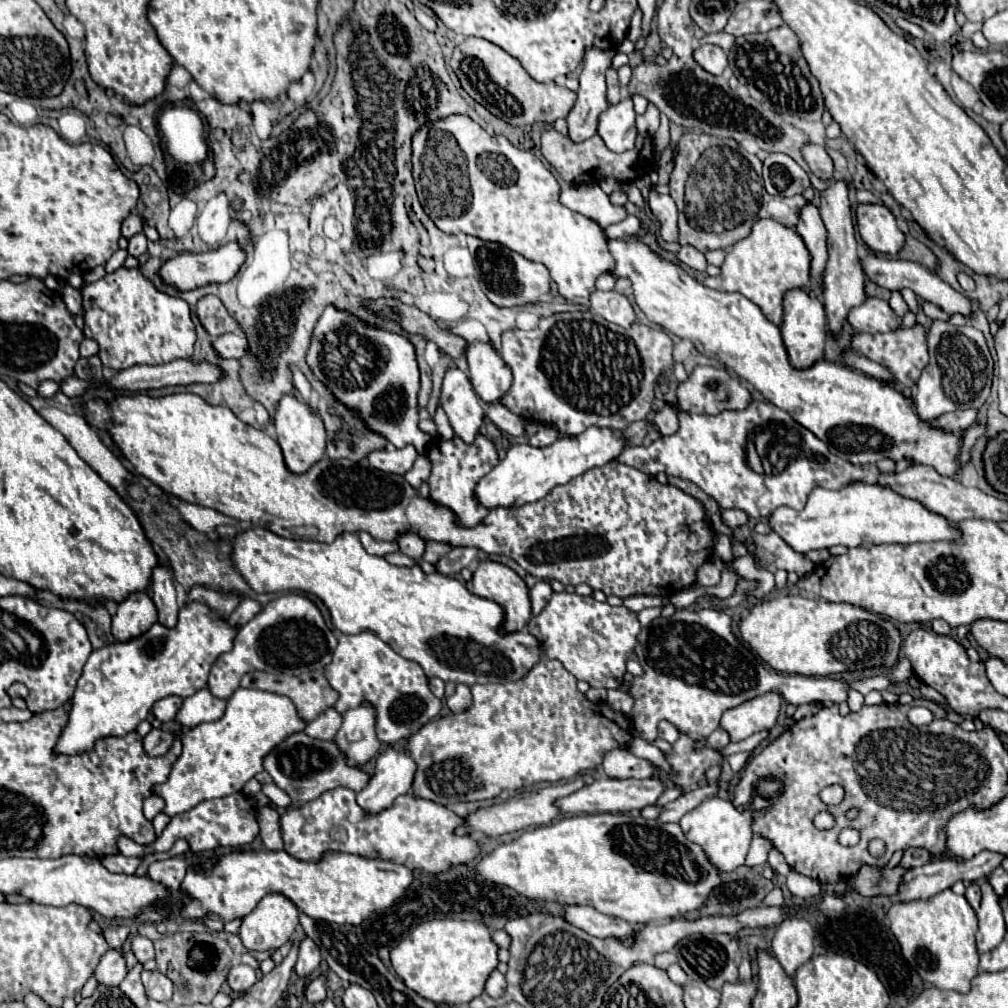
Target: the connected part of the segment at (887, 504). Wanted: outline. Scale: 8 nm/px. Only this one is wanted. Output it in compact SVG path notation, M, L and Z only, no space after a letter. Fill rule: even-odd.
M862 481L848 483L836 491L816 487L802 511L780 507L772 513L770 525L798 553L822 547L830 549L832 545L870 547L872 543L928 543L962 537L962 531L950 519L928 511L916 499L908 499L888 485Z

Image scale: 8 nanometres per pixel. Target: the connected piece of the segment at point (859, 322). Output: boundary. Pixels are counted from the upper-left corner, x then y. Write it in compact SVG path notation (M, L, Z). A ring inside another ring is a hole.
M868 297L862 305L854 307L848 313L848 323L856 331L868 331L868 333L886 333L896 329L902 323L902 317L898 317L892 307L876 297Z

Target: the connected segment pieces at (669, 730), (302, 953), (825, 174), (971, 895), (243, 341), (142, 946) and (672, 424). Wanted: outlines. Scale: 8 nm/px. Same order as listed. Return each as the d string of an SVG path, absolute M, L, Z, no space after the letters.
M662 720L658 724L658 737L660 739L666 739L666 741L676 741L678 739L678 729L666 720Z
M304 937L302 943L300 943L296 967L294 967L294 971L298 973L298 977L306 977L312 971L316 971L318 965L320 965L320 961L322 961L322 957L320 957L318 945L310 937Z
M804 145L804 159L806 163L810 165L810 171L824 179L824 181L830 181L832 179L832 173L834 173L834 163L826 151L824 145Z
M970 883L968 887L966 887L966 899L968 899L968 903L974 907L974 909L978 909L980 907L980 897L982 897L982 889L980 889L980 883Z
M226 333L224 337L214 339L214 347L224 359L230 359L230 357L240 359L250 351L248 339L244 335L236 335L236 333Z
M134 935L132 953L136 955L136 959L138 959L140 963L144 963L144 961L148 961L148 959L154 959L154 943L152 943L148 937Z
M666 403L654 417L654 423L656 427L660 429L662 435L674 435L678 431L678 411Z

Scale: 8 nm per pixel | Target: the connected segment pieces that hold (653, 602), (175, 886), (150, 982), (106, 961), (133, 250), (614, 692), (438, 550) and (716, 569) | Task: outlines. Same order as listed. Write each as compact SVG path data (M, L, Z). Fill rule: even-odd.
M634 595L623 600L623 605L638 613L649 607L663 607L669 602L669 597L658 597L657 595Z
M170 857L170 859L162 859L162 861L154 861L148 867L148 875L150 879L166 885L170 891L178 891L180 883L184 879L188 871L188 863L184 857Z
M142 971L142 983L146 987L146 993L150 999L156 1001L170 1001L174 983L162 975L160 971Z
M108 949L102 955L102 959L94 971L100 985L112 985L112 987L120 985L122 979L126 977L126 973L128 973L128 969L126 969L122 949Z
M138 233L130 239L130 245L128 245L128 253L134 255L134 257L140 257L144 251L146 251L146 245L148 245L148 239L144 233Z
M609 689L607 691L606 703L608 703L615 711L629 716L634 701L628 694L622 692L620 689Z
M426 541L426 553L424 553L424 561L436 563L442 555L446 555L450 551L450 545L444 543L436 543L436 541Z
M712 557L712 561L708 561L708 565L702 565L700 567L700 573L698 573L698 585L704 585L704 587L712 587L712 585L718 585L720 583L720 569L722 569L722 561L720 557Z

